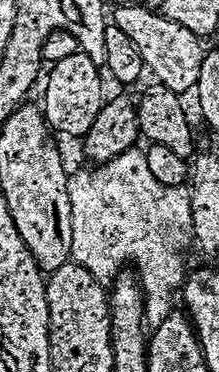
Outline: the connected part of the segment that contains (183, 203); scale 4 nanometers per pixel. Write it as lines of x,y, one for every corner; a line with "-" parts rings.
140,148
123,151
115,159
98,164
93,169
81,169
69,179
71,199
71,259
76,265
87,267
91,275
102,283
112,282
122,272
128,261
133,261
136,276
141,283
141,293
145,296
145,323
150,330
159,327
167,315
174,312
173,296
185,284
185,248
191,245
191,199
189,185
167,187
151,175
147,159

